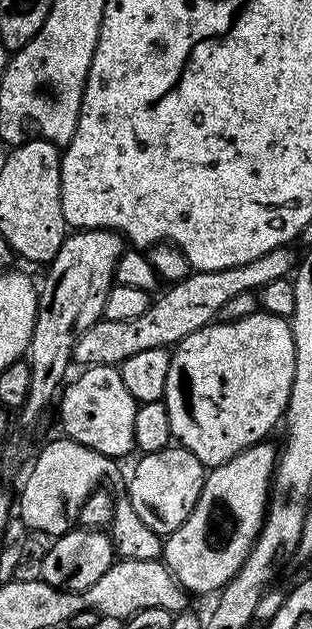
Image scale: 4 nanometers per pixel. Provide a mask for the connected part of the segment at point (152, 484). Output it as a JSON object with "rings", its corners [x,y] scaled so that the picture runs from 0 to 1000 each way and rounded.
{"rings":[[[538,707],[503,720],[442,725],[446,738],[420,749],[420,769],[401,781],[404,792],[420,795],[426,809],[439,809],[439,822],[478,835],[513,854],[551,851],[593,822],[631,803],[631,790],[651,776],[657,744],[619,720],[571,707]]]}

